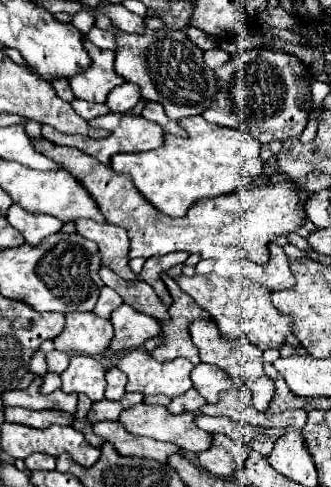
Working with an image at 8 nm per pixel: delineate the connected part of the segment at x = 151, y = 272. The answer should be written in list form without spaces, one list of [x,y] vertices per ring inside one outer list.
[[[181,251],[181,253],[171,253],[171,255],[149,257],[149,259],[145,261],[145,265],[143,265],[143,271],[139,273],[139,277],[155,289],[155,293],[159,295],[159,299],[161,299],[167,307],[171,305],[171,301],[173,301],[173,299],[171,299],[171,295],[169,295],[169,291],[167,291],[167,287],[165,287],[165,283],[161,281],[161,277],[159,277],[159,275],[161,275],[161,271],[171,269],[173,265],[183,263],[187,257],[189,257],[189,255],[187,255],[185,251]]]

